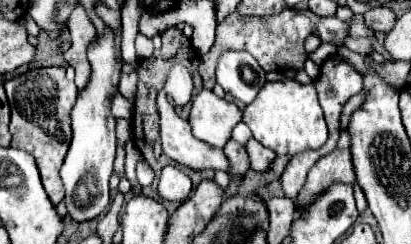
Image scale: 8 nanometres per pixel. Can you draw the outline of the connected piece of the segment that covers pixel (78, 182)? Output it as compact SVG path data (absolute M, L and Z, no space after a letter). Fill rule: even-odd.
M106 28L104 34L98 34L88 46L88 62L92 74L82 90L78 90L78 100L72 108L72 142L68 156L62 164L60 176L66 188L66 208L72 220L84 222L100 216L108 204L108 180L112 176L112 166L116 157L116 118L112 116L112 98L118 92L122 56L114 44L114 32Z

